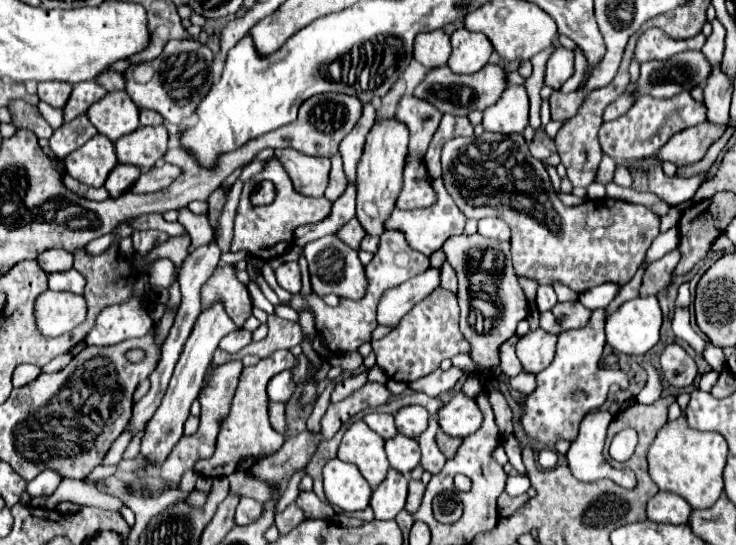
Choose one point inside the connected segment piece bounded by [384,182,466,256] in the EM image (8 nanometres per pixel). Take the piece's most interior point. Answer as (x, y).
(426, 229)

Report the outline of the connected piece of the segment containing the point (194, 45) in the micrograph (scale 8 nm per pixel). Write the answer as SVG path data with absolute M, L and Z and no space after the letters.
M170 40L164 52L154 60L154 76L146 84L138 84L132 78L132 70L126 70L126 92L138 108L156 110L170 124L180 124L192 116L212 88L212 50L198 40Z

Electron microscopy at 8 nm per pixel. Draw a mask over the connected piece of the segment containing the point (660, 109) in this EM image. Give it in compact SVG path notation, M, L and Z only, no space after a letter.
M680 92L670 100L658 100L652 96L642 96L636 100L636 104L618 120L604 122L598 132L598 140L602 144L602 152L614 158L616 162L620 160L638 160L646 158L650 154L656 154L658 150L674 134L690 126L696 126L706 120L706 106L696 102L688 92Z

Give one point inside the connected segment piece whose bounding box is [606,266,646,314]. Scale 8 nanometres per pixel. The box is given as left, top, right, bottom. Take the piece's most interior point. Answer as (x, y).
(630, 291)

